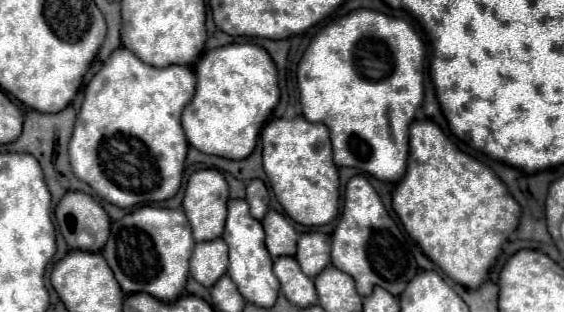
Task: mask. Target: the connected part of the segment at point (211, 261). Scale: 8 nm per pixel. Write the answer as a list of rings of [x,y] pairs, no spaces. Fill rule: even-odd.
[[[222,238],[210,242],[198,242],[190,258],[190,276],[202,286],[212,288],[214,282],[226,274],[228,246]]]

